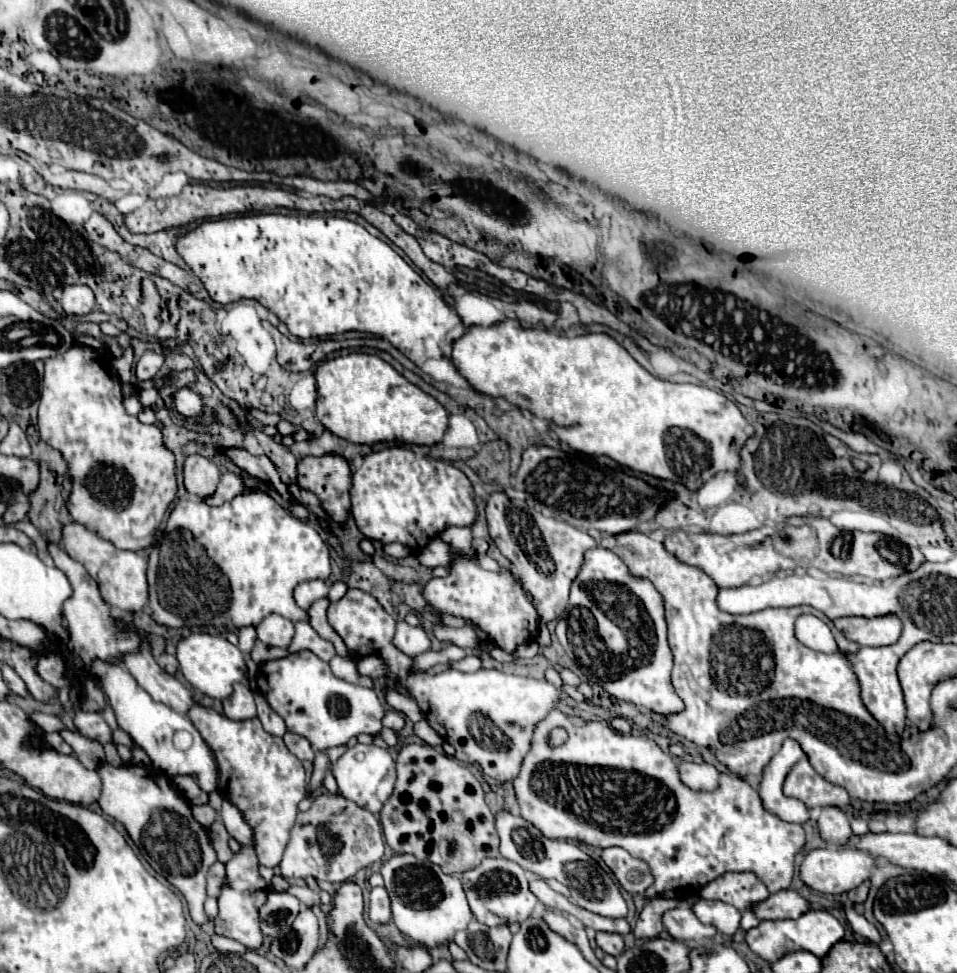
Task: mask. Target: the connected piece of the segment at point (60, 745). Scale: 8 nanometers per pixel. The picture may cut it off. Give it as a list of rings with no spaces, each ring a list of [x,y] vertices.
[[[54,732],[54,734],[44,734],[44,744],[46,746],[52,746],[56,752],[60,752],[60,754],[72,754],[72,748],[68,746],[68,742],[58,734],[58,732]]]

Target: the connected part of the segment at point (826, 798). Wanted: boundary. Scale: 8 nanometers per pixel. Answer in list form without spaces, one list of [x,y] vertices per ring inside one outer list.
[[[802,758],[792,766],[784,780],[784,794],[802,800],[808,808],[822,806],[822,804],[838,804],[846,808],[850,804],[850,796],[842,786],[836,786],[824,780],[808,762]]]

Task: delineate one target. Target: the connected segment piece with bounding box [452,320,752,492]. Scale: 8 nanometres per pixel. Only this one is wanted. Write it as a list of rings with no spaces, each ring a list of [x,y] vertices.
[[[506,320],[506,324],[494,324],[494,326],[472,326],[462,338],[458,338],[452,346],[452,360],[454,366],[458,368],[458,372],[462,372],[462,376],[466,376],[466,380],[470,380],[470,386],[478,392],[484,392],[492,398],[504,398],[508,400],[512,406],[518,406],[522,410],[530,410],[534,416],[538,418],[546,418],[556,426],[556,432],[560,436],[562,442],[570,444],[574,450],[590,454],[590,456],[608,456],[614,462],[618,462],[620,466],[626,466],[634,472],[642,472],[660,480],[672,480],[672,482],[680,482],[684,486],[688,486],[690,492],[694,492],[696,488],[700,488],[702,484],[706,484],[712,476],[716,476],[716,472],[720,470],[728,470],[734,472],[736,478],[740,480],[740,468],[742,468],[742,448],[746,446],[746,440],[752,436],[752,426],[746,422],[746,418],[742,416],[742,412],[738,410],[738,406],[728,400],[722,392],[710,390],[706,386],[700,384],[674,384],[668,380],[660,380],[656,376],[652,376],[648,370],[644,370],[614,338],[606,336],[606,334],[582,334],[576,338],[566,338],[566,336],[558,336],[546,330],[536,330],[536,328],[528,328],[524,330],[520,324],[514,324],[514,320]]]

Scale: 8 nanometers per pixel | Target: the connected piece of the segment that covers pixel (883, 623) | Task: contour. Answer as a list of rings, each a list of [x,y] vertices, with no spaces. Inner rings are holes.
[[[878,616],[878,618],[836,618],[834,626],[852,642],[860,646],[890,646],[902,634],[902,622],[896,616]]]

